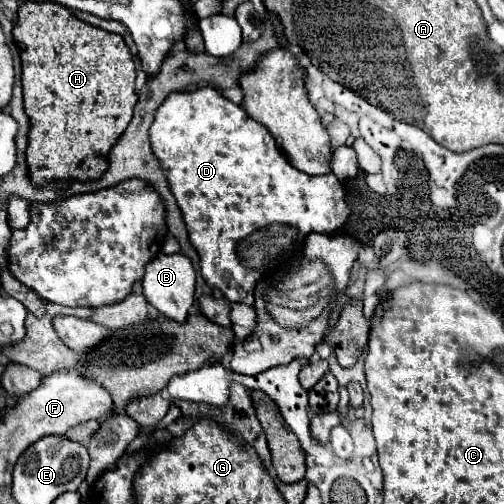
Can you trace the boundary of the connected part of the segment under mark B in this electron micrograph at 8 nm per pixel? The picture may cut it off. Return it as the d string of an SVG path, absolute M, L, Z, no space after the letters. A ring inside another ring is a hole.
M160 253L158 257L154 257L146 265L142 289L144 289L144 297L150 305L154 305L168 319L182 323L188 315L188 309L194 303L194 283L196 283L196 273L194 273L194 267L186 255L182 255L182 253L164 255L164 253Z

